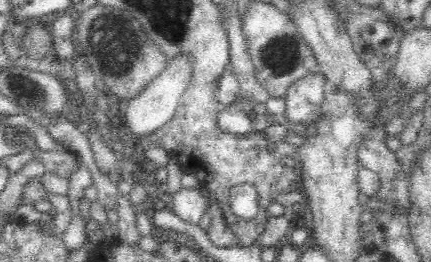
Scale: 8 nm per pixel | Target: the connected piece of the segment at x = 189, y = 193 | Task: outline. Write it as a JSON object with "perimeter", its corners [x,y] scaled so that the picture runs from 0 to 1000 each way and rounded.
{"perimeter":[[[425,714],[404,737],[390,767],[397,805],[429,847],[462,859],[476,813],[478,756],[471,721]]]}

